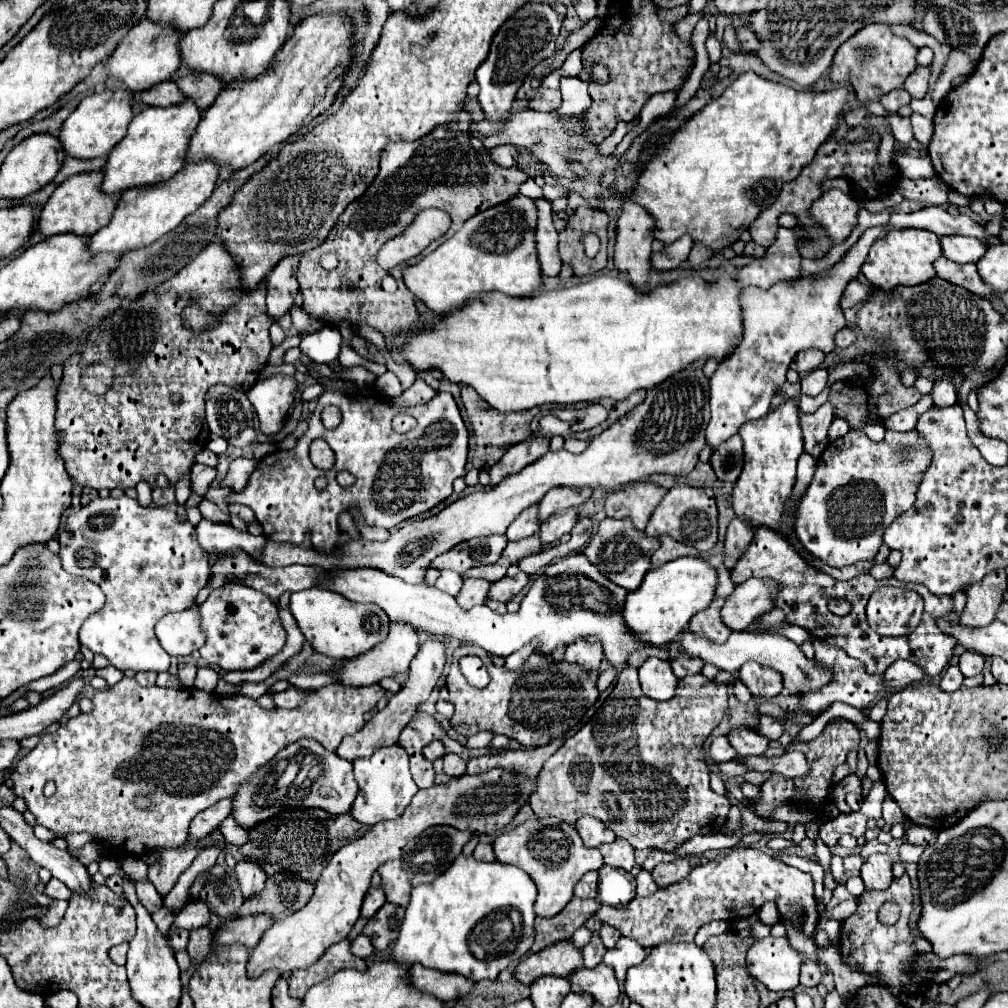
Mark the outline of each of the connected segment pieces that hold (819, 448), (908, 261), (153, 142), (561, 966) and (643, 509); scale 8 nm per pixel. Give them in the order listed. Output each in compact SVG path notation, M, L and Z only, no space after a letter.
M826 401L818 411L814 413L802 413L798 411L798 419L800 419L800 429L804 435L804 451L812 457L820 457L824 453L824 449L828 447L828 427L832 423L832 405L830 401Z
M904 229L904 231L890 231L884 239L878 239L868 253L868 259L862 267L864 277L882 291L892 291L896 287L914 287L924 281L930 281L936 277L934 261L942 255L940 239L922 229Z
M186 97L184 103L176 103L172 107L146 107L140 111L132 119L126 137L110 151L108 163L104 167L102 189L106 193L122 193L130 187L146 187L168 181L184 167L190 137L196 131L200 119L202 113L192 97Z
M570 941L556 943L552 947L546 947L544 951L532 953L528 959L520 961L514 969L516 981L522 985L530 985L538 977L554 975L554 977L568 977L574 973L574 969L582 967L580 949L576 949Z
M638 481L626 485L606 497L606 513L612 519L632 519L638 529L644 529L658 503L668 493L666 487L650 481Z

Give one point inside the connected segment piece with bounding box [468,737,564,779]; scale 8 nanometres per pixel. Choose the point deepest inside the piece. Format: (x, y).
(529, 761)

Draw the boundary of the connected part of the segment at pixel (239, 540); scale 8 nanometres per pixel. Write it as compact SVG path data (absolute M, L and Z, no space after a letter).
M202 519L196 525L198 543L208 553L232 553L232 551L246 551L250 555L258 555L264 547L264 537L254 537L248 531L238 531L226 523L214 523Z

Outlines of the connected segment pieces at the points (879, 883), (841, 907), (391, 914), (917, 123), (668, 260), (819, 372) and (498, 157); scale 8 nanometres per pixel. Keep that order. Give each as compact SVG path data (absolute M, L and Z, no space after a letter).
M882 853L870 855L862 865L862 879L864 879L866 889L876 889L876 891L888 889L894 879L892 877L892 859Z
M842 901L842 903L838 903L834 909L822 911L820 915L826 917L826 919L838 919L838 921L844 921L848 915L852 915L854 909L856 909L856 901Z
M384 903L376 911L376 915L364 927L364 935L372 939L374 951L384 951L392 941L398 939L402 919L404 919L404 909L392 903Z
M912 115L912 127L914 127L914 139L922 145L928 145L932 139L932 121L928 121L922 115Z
M688 235L676 239L672 245L664 247L662 251L652 253L652 269L658 273L678 269L688 259L690 249L692 249L692 239Z
M818 367L814 373L808 373L800 379L800 385L802 385L802 393L804 395L810 395L810 397L816 397L818 393L824 391L826 387L826 381L828 381L828 371Z
M498 145L490 149L490 157L500 167L514 167L518 163L518 147L516 145Z

